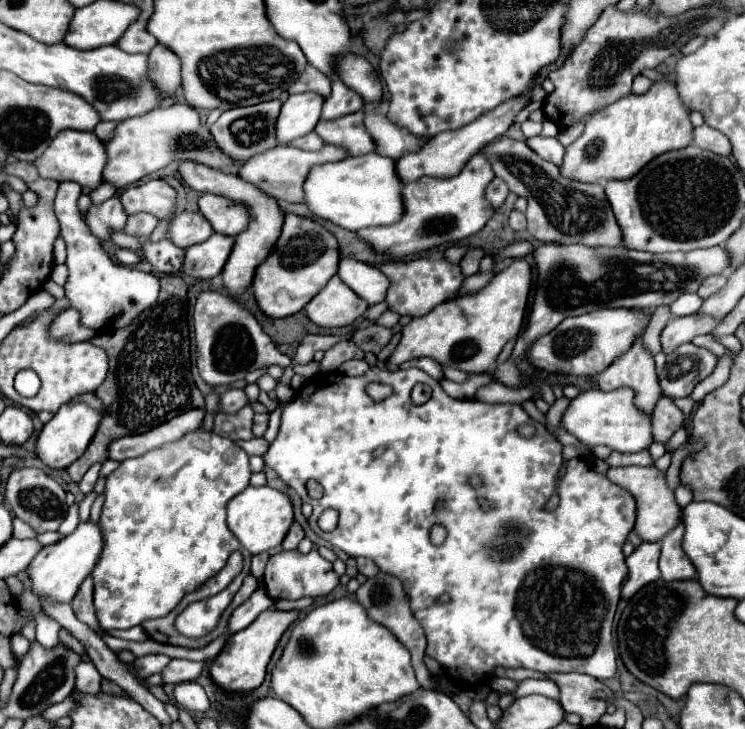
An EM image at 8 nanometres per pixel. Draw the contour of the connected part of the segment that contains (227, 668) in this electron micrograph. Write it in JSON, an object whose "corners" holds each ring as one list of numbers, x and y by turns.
{"corners":[[276,608,264,610,248,628,232,634,230,640,226,640,222,652,218,654,218,658,214,660,214,664,210,668,212,680,230,692,250,692,250,690,258,688,264,682,266,666,268,666,282,634,296,618,298,618,298,610,290,610,290,612,282,612]]}

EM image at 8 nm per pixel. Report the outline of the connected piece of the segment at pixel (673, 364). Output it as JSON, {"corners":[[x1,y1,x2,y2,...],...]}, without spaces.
{"corners":[[682,344,676,352,668,354,666,366,658,374,662,394,668,398,690,396,694,386,712,374,716,362,718,358,712,352,706,352,706,348]]}

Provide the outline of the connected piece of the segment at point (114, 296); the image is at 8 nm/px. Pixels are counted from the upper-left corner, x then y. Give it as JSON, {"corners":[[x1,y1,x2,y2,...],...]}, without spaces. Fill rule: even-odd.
{"corners":[[62,182,58,194,54,198,54,212,62,228,62,238,66,242,66,268,68,282,64,286,66,298,72,308,76,308,82,316,82,324,88,328,96,328,98,332,114,332,118,328,128,326,138,314,150,308,158,298,158,278,150,272,142,272,130,266,116,266,110,256,102,250,100,242,90,234,86,222,82,222,78,210,78,198,82,194,82,186,76,182]]}

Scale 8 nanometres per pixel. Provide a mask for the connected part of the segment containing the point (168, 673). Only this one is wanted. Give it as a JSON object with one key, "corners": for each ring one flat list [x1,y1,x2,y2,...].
{"corners":[[170,660,170,664,162,670,164,684,180,684,188,680,196,680,202,672,204,662,190,662,190,660]]}

